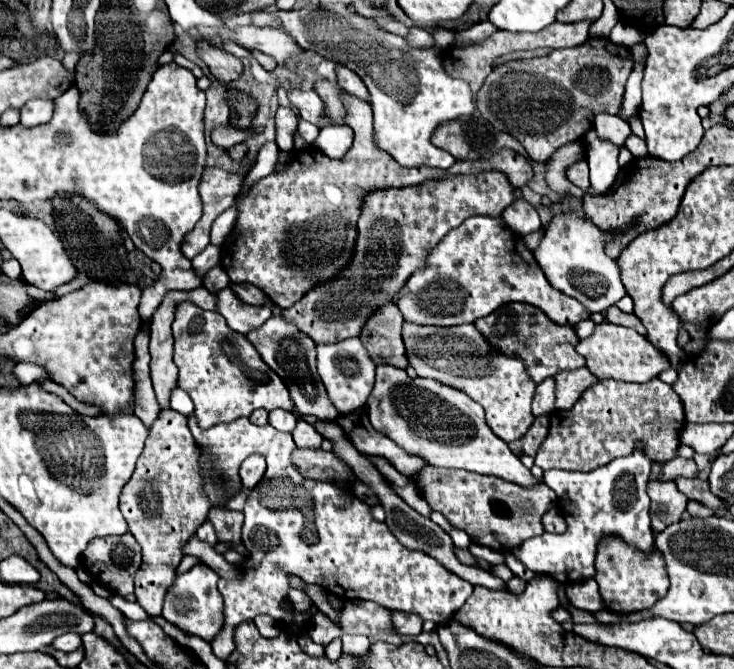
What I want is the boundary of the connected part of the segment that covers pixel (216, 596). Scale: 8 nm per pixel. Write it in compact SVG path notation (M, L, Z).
M203 563L191 567L183 575L177 575L165 595L163 617L175 627L179 627L181 631L201 637L203 641L211 643L223 625L223 597L217 589L217 581L219 581L219 575Z

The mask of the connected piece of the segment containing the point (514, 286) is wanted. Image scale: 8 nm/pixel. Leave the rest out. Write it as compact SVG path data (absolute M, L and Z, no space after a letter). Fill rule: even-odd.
M469 217L459 227L451 229L429 253L427 265L415 271L407 285L401 289L397 303L405 321L417 325L463 325L493 313L497 307L521 301L539 307L551 321L575 327L579 321L591 317L589 309L573 297L557 293L545 281L533 253L525 247L521 235L513 233L503 217ZM511 251L511 253L509 253Z

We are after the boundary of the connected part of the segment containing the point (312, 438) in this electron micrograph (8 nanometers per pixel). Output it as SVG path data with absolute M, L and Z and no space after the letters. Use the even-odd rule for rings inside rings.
M303 419L297 421L297 427L293 429L291 435L293 435L297 447L307 447L307 449L317 449L317 447L321 447L321 441L323 441L323 437L313 429L313 425L309 425Z

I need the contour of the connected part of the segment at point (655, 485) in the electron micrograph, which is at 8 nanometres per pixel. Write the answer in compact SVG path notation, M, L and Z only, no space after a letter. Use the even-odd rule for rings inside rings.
M651 479L647 485L647 493L651 497L651 529L655 533L681 519L687 507L687 497L679 493L675 483Z

